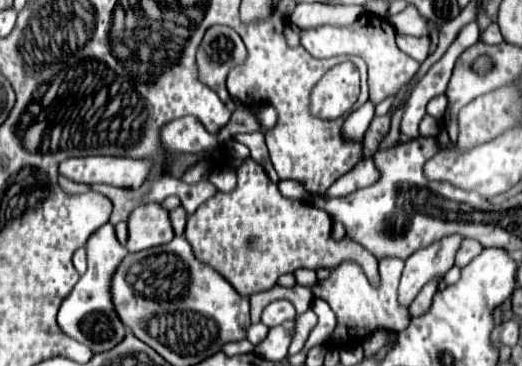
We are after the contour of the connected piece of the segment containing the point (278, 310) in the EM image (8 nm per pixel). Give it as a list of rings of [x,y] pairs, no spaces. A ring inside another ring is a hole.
[[[274,300],[262,312],[262,322],[268,328],[284,324],[286,320],[294,320],[294,318],[296,318],[296,310],[294,310],[294,306],[288,300]]]

